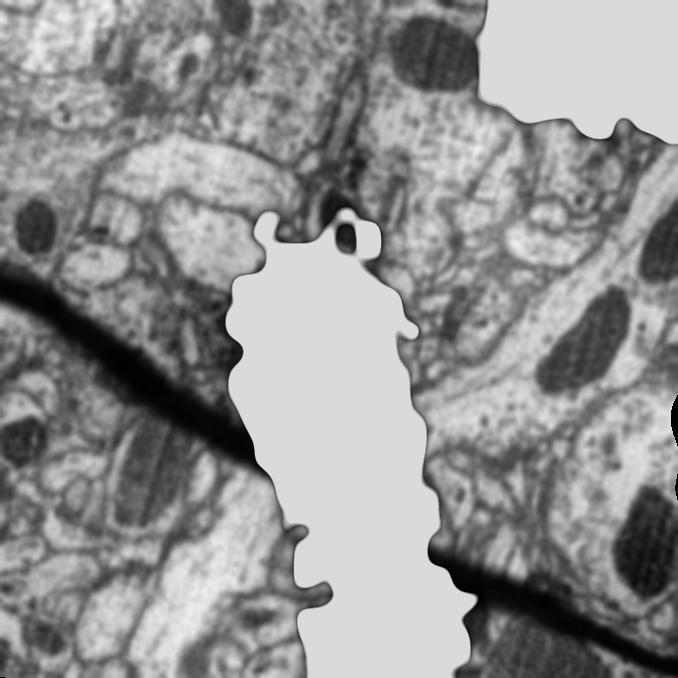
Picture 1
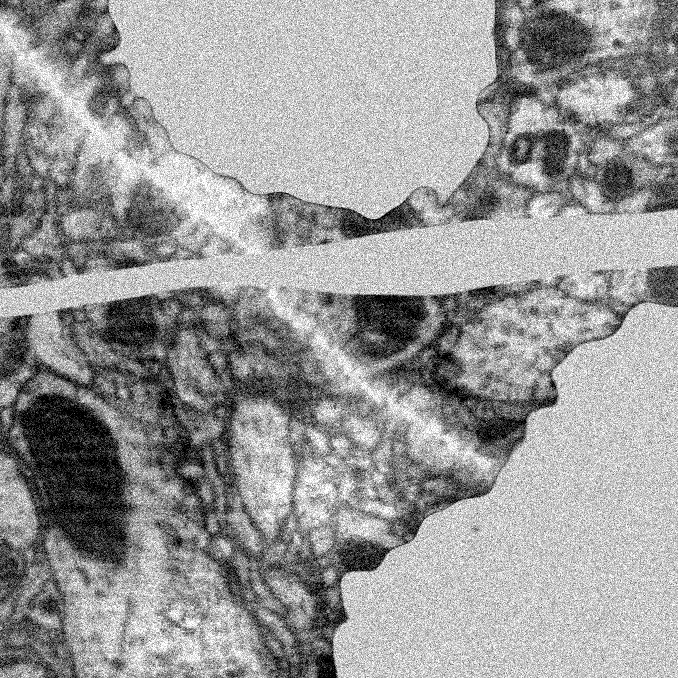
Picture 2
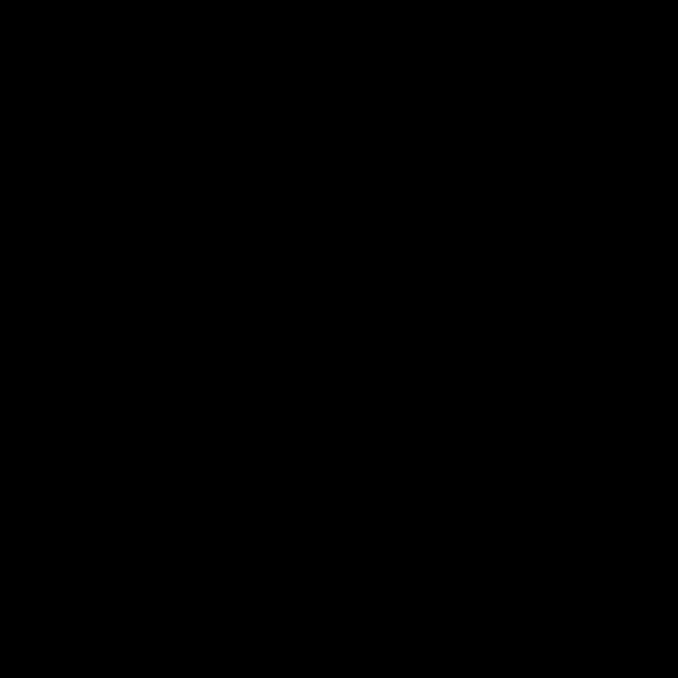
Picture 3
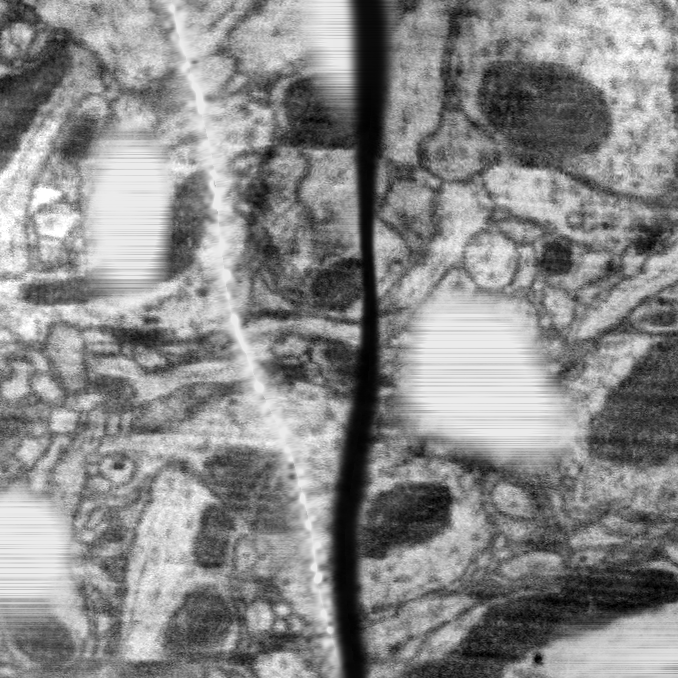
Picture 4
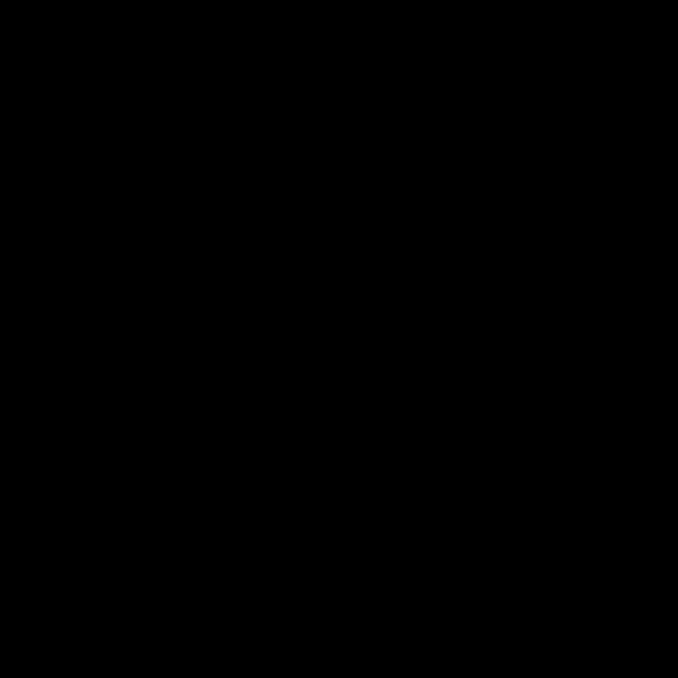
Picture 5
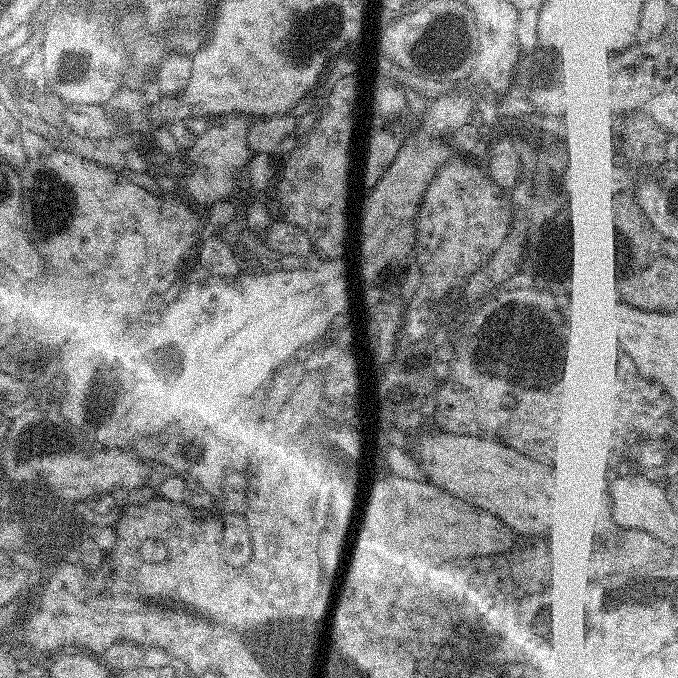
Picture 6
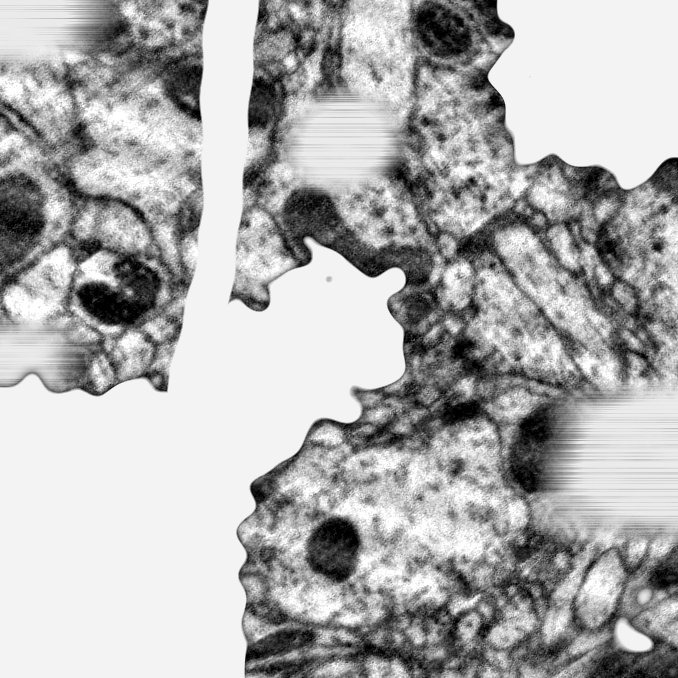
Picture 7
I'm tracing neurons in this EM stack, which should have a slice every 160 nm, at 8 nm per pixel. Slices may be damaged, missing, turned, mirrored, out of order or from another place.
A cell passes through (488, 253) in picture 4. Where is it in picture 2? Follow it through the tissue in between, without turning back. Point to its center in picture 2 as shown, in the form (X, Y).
(581, 279)

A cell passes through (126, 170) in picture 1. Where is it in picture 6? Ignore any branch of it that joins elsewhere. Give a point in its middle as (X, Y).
(421, 515)

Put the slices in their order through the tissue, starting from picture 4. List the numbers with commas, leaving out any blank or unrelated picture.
4, 7, 2, 6, 1

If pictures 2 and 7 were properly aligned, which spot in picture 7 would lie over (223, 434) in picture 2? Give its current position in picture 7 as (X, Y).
(537, 220)

